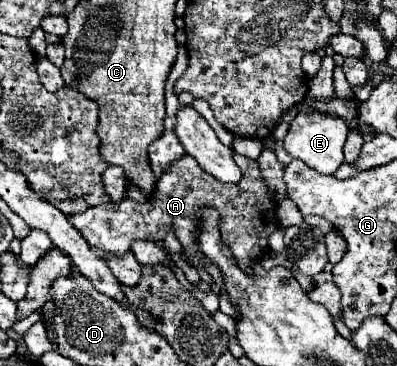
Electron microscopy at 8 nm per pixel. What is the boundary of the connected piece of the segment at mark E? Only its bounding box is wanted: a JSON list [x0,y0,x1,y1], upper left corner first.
[282,111,348,175]

